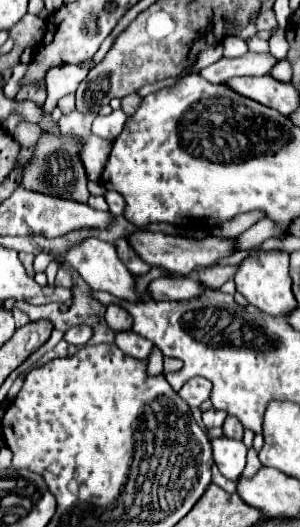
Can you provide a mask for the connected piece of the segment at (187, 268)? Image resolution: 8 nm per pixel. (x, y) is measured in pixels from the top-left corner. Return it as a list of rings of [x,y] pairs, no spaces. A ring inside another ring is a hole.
[[[136,231],[130,235],[130,243],[136,249],[136,253],[150,265],[160,267],[168,271],[170,275],[178,277],[188,277],[196,269],[212,267],[220,259],[226,259],[234,255],[236,251],[236,239],[234,237],[218,237],[210,235],[206,239],[186,239],[186,237],[174,237],[174,235],[164,235],[164,233],[148,233],[148,231]]]

